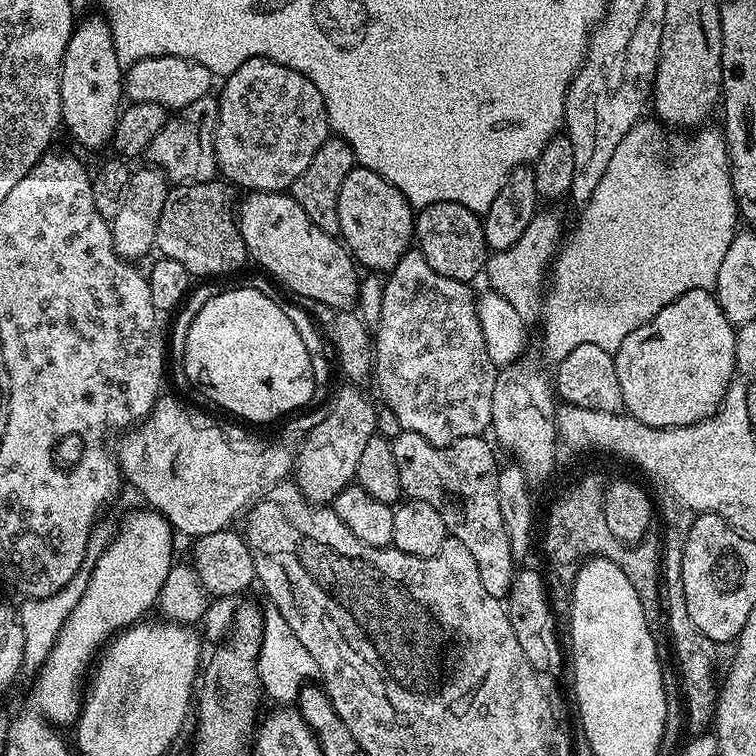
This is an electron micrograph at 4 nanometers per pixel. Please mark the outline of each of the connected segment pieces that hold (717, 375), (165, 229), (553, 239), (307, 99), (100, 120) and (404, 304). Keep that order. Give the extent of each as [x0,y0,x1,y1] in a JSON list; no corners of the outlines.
[[614,289,736,428],[155,182,249,278],[484,213,562,316],[214,58,330,192],[60,21,125,149],[374,250,498,448]]

